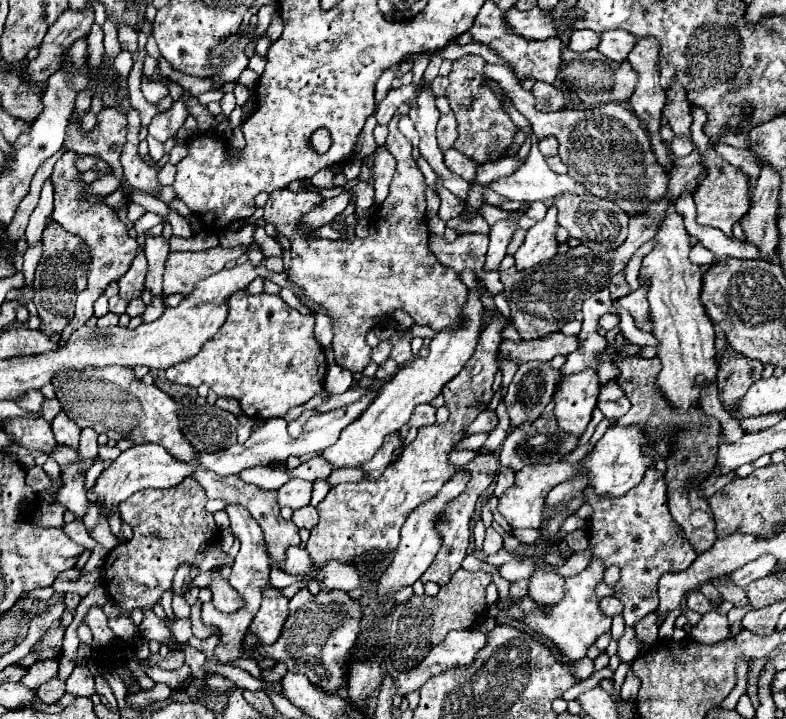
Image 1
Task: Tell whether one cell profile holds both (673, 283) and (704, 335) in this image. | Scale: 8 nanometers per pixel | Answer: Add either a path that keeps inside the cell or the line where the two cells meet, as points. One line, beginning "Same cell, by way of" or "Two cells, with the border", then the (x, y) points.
Same cell, by way of (704, 330)

